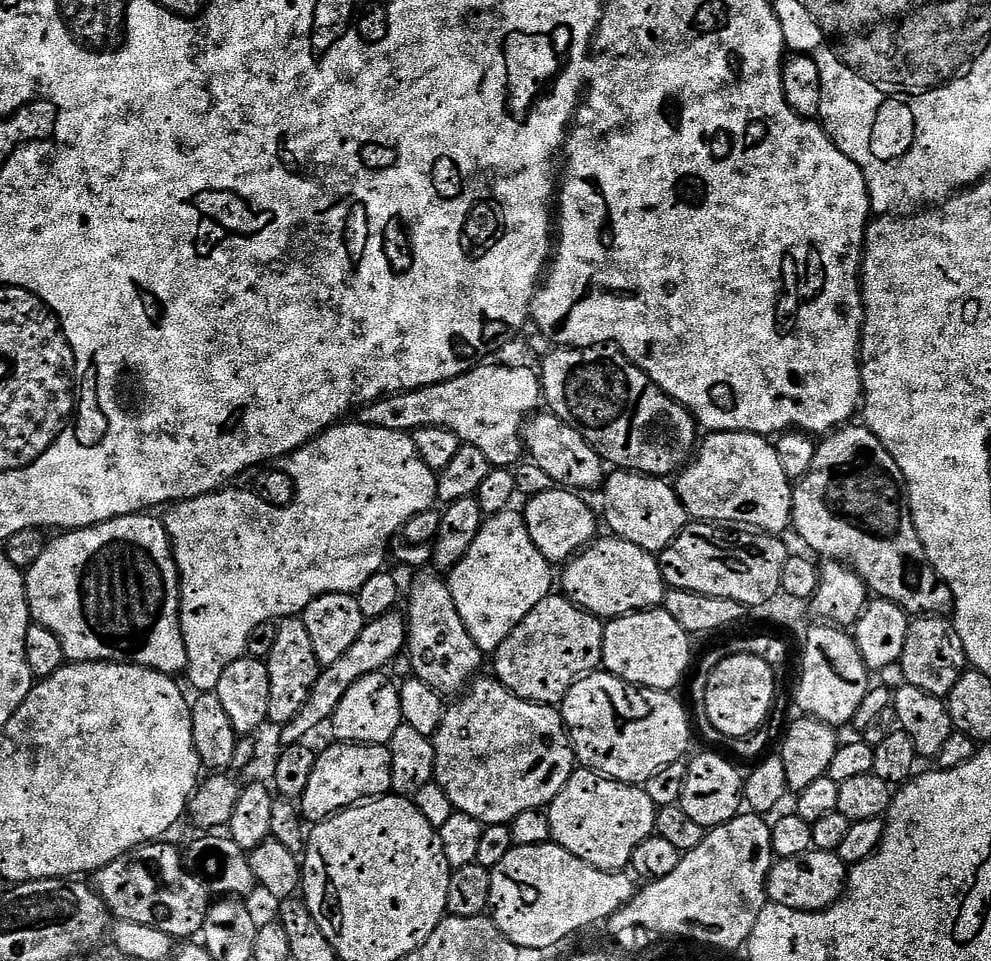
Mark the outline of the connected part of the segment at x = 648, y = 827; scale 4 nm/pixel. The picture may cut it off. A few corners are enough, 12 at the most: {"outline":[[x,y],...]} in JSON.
{"outline":[[577,767],[546,809],[551,843],[624,872],[656,830],[643,787]]}

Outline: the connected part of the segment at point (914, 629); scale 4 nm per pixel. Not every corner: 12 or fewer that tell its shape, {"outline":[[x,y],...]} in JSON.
{"outline":[[951,619],[909,623],[898,672],[946,698],[968,667]]}

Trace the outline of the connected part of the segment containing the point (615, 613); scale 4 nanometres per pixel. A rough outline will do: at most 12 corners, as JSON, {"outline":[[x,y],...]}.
{"outline":[[614,535],[563,565],[563,595],[601,618],[663,605],[653,553]]}

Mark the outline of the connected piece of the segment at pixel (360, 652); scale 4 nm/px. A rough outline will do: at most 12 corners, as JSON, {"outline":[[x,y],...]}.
{"outline":[[393,610],[367,621],[358,642],[327,665],[306,706],[283,725],[284,746],[331,721],[358,678],[387,669],[406,640]]}

